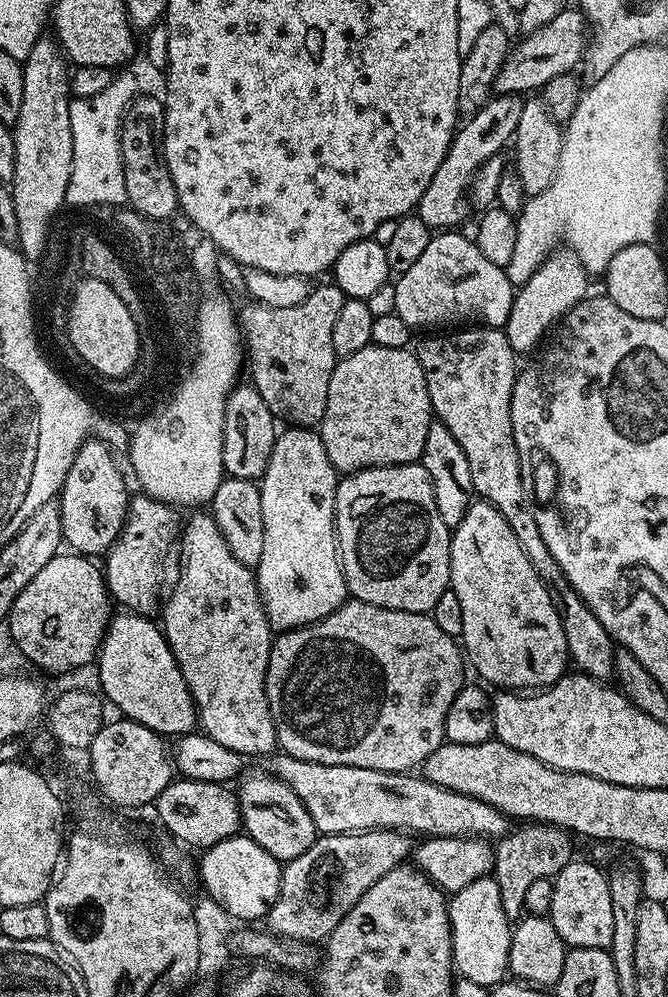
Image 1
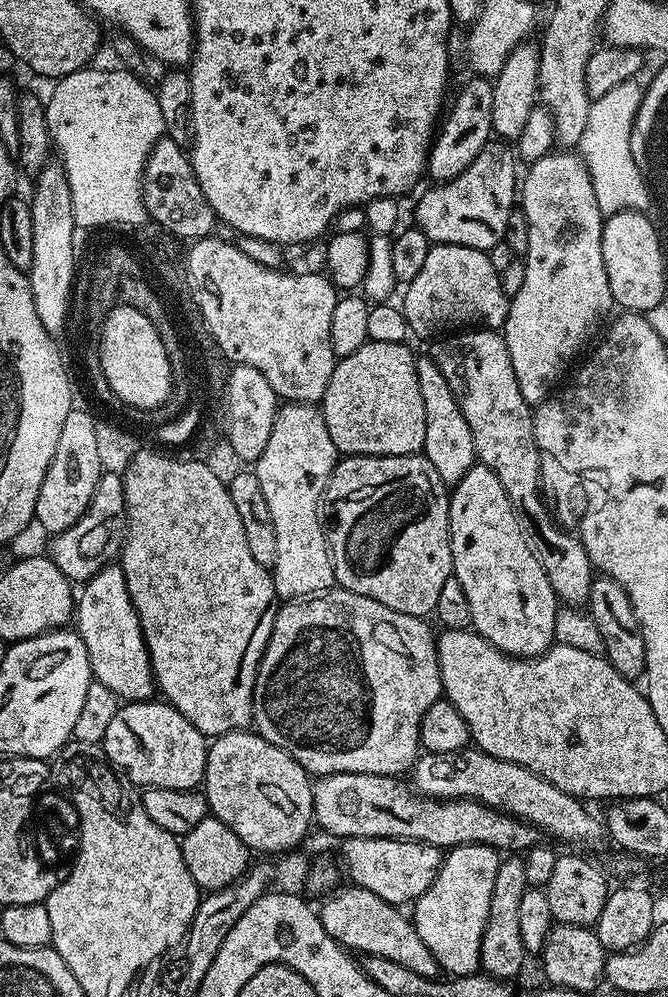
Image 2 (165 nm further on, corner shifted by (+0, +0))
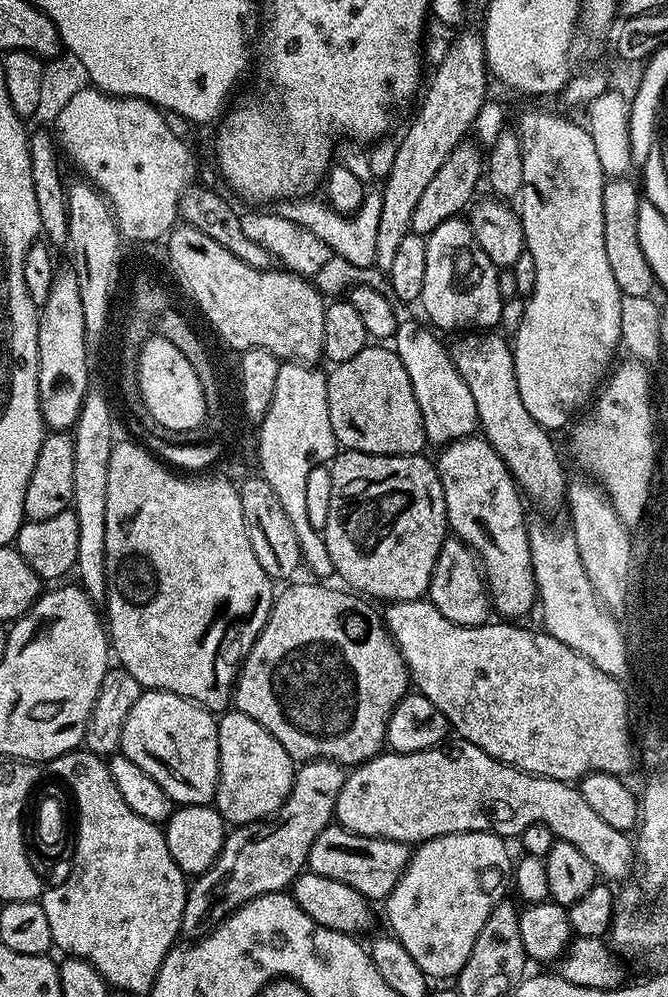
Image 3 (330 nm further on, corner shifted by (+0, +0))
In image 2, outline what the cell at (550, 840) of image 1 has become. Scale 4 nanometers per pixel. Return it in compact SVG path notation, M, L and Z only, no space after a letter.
M501 859L500 869L494 877L494 894L490 894L490 914L486 918L486 930L482 930L480 951L481 969L493 978L512 980L528 959L522 946L522 894L528 888L523 859Z

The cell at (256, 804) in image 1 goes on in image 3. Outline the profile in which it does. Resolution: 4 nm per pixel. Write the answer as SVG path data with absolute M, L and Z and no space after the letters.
M228 710L216 721L220 777L214 807L229 825L239 826L272 816L286 802L296 777L292 755L261 724L246 714Z

